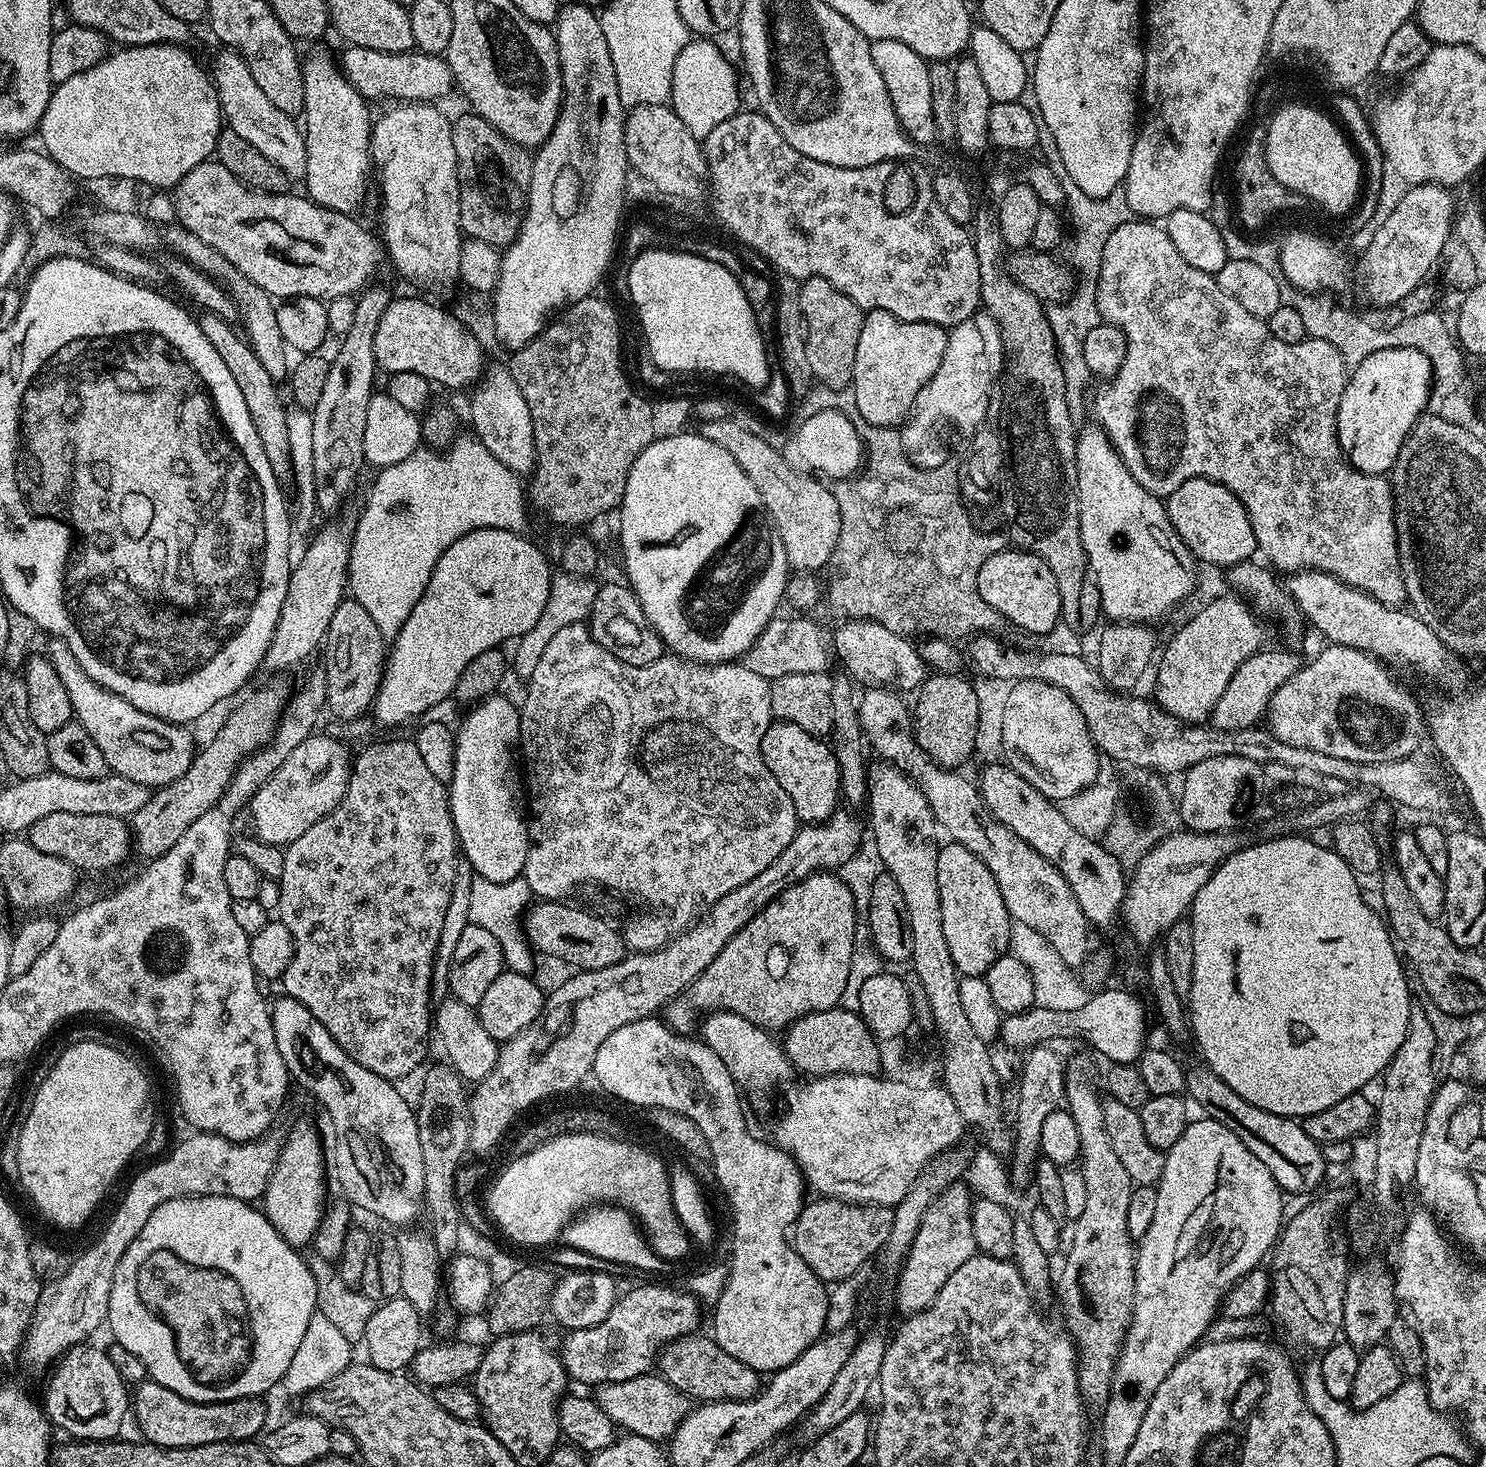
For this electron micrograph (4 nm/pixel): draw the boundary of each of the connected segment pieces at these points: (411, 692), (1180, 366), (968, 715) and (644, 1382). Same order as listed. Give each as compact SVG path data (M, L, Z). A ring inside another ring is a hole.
M476 529L458 538L456 542L444 551L442 558L438 558L438 562L434 566L434 574L430 574L430 582L426 582L422 598L416 603L414 610L410 610L410 618L406 618L406 622L398 630L398 634L391 637L390 647L387 649L384 662L384 676L380 680L380 689L376 692L376 699L372 701L370 709L371 715L376 715L378 723L404 724L407 720L412 720L415 716L422 715L427 708L438 707L447 696L451 697L455 693L458 678L462 678L462 670L466 670L467 664L473 658L478 658L478 654L482 654L491 648L504 646L507 640L512 642L524 636L526 630L530 630L534 626L534 622L538 622L538 618L542 618L542 610L546 610L546 602L554 594L552 570L548 566L548 560L544 557L539 546L531 544L528 540L530 539L527 535L519 536L514 532L507 532L502 529Z
M1129 218L1124 224L1120 224L1110 234L1110 238L1106 241L1106 246L1103 247L1101 273L1098 274L1097 282L1097 308L1100 311L1100 320L1105 324L1113 324L1118 326L1118 330L1122 330L1122 334L1126 334L1126 362L1122 362L1122 366L1118 370L1118 374L1111 377L1107 381L1108 384L1096 396L1096 401L1091 401L1090 412L1096 415L1095 423L1103 428L1104 433L1107 434L1108 440L1116 447L1116 453L1123 460L1126 470L1130 470L1130 474L1134 474L1134 482L1138 482L1138 486L1142 486L1150 494L1167 498L1174 490L1178 490L1178 486L1182 486L1182 482L1186 482L1190 478L1197 476L1198 478L1207 478L1218 482L1222 486L1226 486L1226 490L1230 490L1242 502L1242 506L1246 510L1246 514L1250 518L1250 526L1254 526L1254 538L1256 539L1256 546L1259 555L1262 557L1273 569L1279 570L1284 574L1291 574L1294 572L1325 572L1331 576L1336 576L1342 582L1346 582L1350 586L1354 586L1358 590L1362 590L1366 594L1370 594L1383 604L1391 604L1393 606L1400 606L1406 600L1406 586L1404 585L1404 575L1400 569L1400 552L1396 549L1396 497L1392 494L1392 482L1387 475L1375 476L1374 474L1366 474L1359 472L1356 468L1348 463L1348 459L1344 456L1344 451L1340 449L1340 443L1336 437L1336 419L1338 418L1338 406L1342 402L1342 394L1344 393L1344 385L1346 383L1346 365L1342 354L1335 349L1330 342L1306 339L1302 342L1282 342L1278 338L1274 338L1274 334L1270 334L1267 323L1258 318L1254 318L1254 314L1250 314L1244 309L1240 303L1234 302L1234 298L1230 298L1230 294L1225 294L1218 286L1215 275L1210 272L1203 272L1198 270L1195 266L1190 266L1190 262L1186 262L1186 258L1182 258L1182 254L1178 254L1177 248L1174 247L1174 242L1170 242L1167 231L1163 227L1160 228L1159 223L1153 222L1148 218Z
M932 674L915 693L914 735L916 744L926 750L941 768L959 769L976 748L976 731L980 728L980 696L976 688L960 674Z
M659 1374L626 1378L626 1382L602 1384L595 1389L595 1399L606 1410L617 1429L633 1436L667 1441L678 1430L690 1411L690 1398Z

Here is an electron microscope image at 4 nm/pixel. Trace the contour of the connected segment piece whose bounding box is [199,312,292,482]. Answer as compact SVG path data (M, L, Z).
M204 312L199 317L202 334L210 341L210 346L222 357L222 363L230 369L230 375L238 390L242 390L242 398L246 402L246 410L250 410L250 422L254 422L254 430L258 430L258 438L262 442L262 450L270 462L270 470L274 470L277 480L288 482L292 479L292 463L290 462L290 438L286 431L286 400L280 397L278 382L270 378L262 362L258 362L258 354L248 345L247 339L233 325L222 318Z

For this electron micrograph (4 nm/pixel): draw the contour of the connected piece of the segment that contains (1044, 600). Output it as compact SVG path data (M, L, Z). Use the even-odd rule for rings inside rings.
M1005 550L986 558L978 570L978 594L1005 621L1024 632L1044 636L1061 623L1058 582L1050 574L1050 566L1032 552Z

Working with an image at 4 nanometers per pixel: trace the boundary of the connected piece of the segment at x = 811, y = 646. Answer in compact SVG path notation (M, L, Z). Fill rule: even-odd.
M774 618L764 627L754 646L750 646L750 650L744 653L742 663L769 682L786 674L828 672L828 663L832 660L832 644L827 634L812 620L780 619Z

